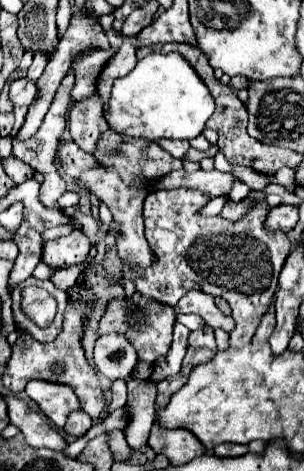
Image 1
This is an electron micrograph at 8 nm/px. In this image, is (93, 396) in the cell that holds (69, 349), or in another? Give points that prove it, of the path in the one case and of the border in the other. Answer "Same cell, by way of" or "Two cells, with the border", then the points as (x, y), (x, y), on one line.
Same cell, by way of (77, 374)

